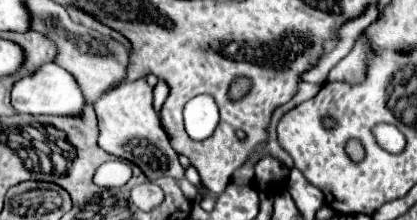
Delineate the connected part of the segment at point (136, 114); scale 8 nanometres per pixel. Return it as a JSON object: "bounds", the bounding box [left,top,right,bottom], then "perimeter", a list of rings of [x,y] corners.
{"bounds":[94,78,194,200],"perimeter":[[[144,78],[128,84],[118,84],[116,90],[108,90],[108,94],[100,94],[100,98],[96,98],[94,108],[98,116],[98,146],[102,150],[106,150],[112,156],[130,160],[150,180],[172,176],[180,184],[184,196],[188,200],[194,198],[194,186],[184,178],[184,168],[178,162],[178,154],[170,146],[168,136],[158,122],[158,116],[152,106],[152,88]]]}

